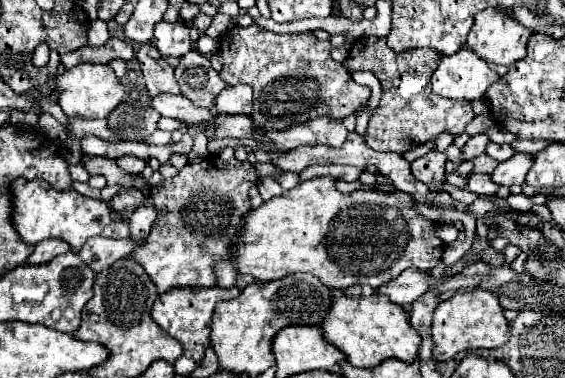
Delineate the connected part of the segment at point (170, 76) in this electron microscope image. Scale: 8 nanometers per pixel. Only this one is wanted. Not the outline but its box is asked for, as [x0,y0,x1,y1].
[136,44,180,96]

